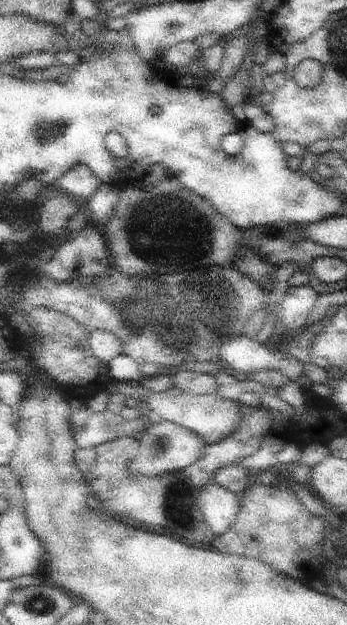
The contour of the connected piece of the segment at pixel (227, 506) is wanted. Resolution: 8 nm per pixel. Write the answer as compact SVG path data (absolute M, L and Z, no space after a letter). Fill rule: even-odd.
M210 481L200 491L199 507L204 520L216 537L234 525L240 513L242 498L228 489Z

